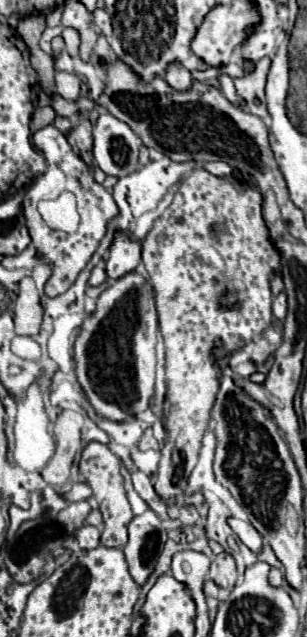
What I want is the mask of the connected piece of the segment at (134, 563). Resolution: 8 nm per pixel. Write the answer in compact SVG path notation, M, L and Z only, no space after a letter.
M150 508L144 514L134 516L128 524L128 544L124 546L124 556L138 586L142 586L152 574L166 538L168 536L162 520Z

